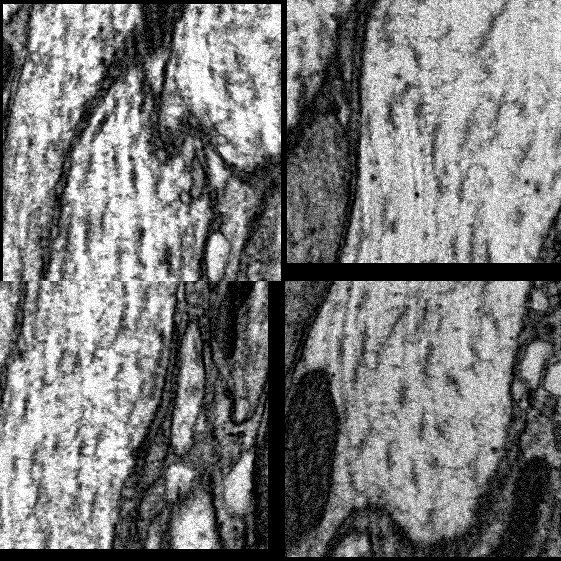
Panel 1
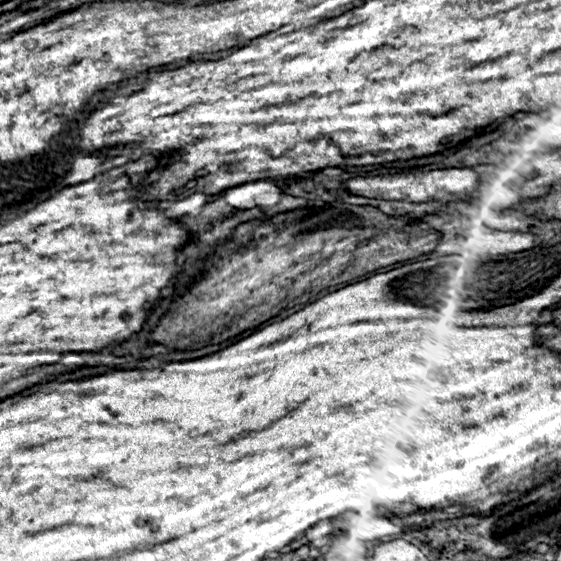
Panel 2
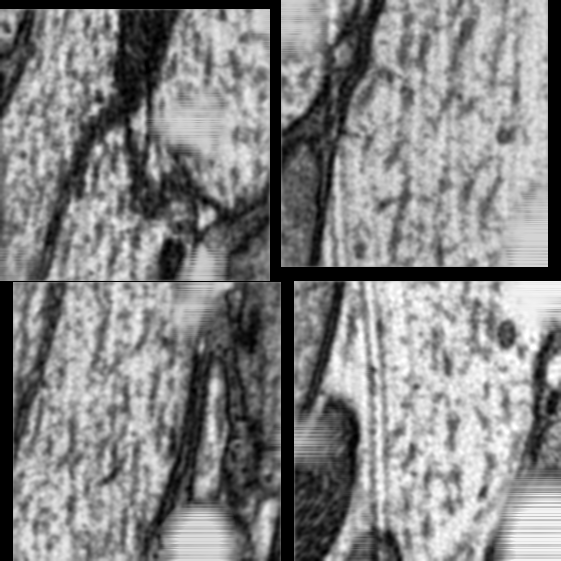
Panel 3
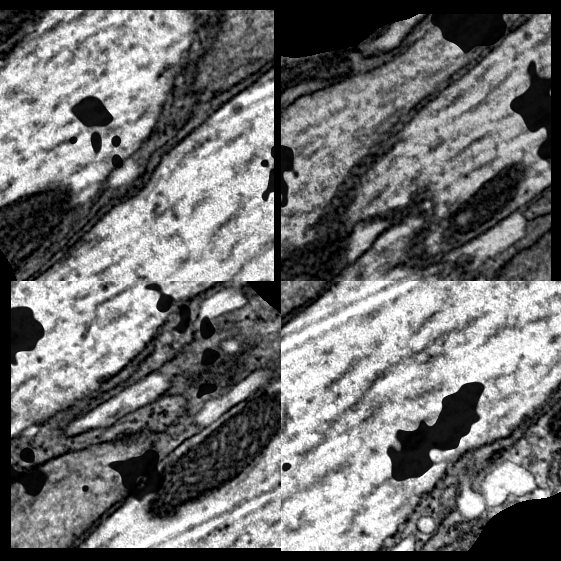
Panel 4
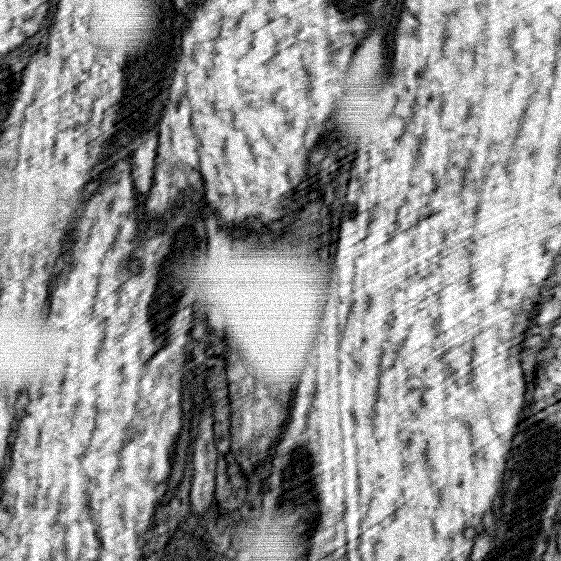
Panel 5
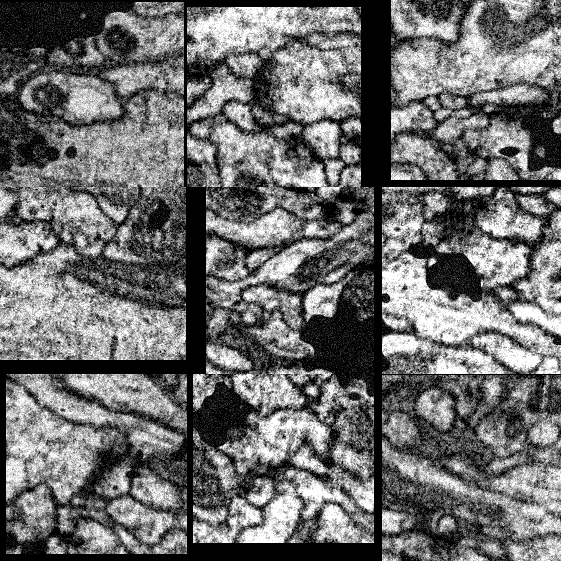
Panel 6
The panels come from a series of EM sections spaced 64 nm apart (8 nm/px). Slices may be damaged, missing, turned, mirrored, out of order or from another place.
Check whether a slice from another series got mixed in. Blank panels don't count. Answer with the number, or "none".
6

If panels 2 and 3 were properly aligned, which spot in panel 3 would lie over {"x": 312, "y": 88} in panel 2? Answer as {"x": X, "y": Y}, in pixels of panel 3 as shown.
{"x": 114, "y": 329}

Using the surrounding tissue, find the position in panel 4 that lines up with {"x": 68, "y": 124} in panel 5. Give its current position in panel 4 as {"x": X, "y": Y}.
{"x": 313, "y": 167}

